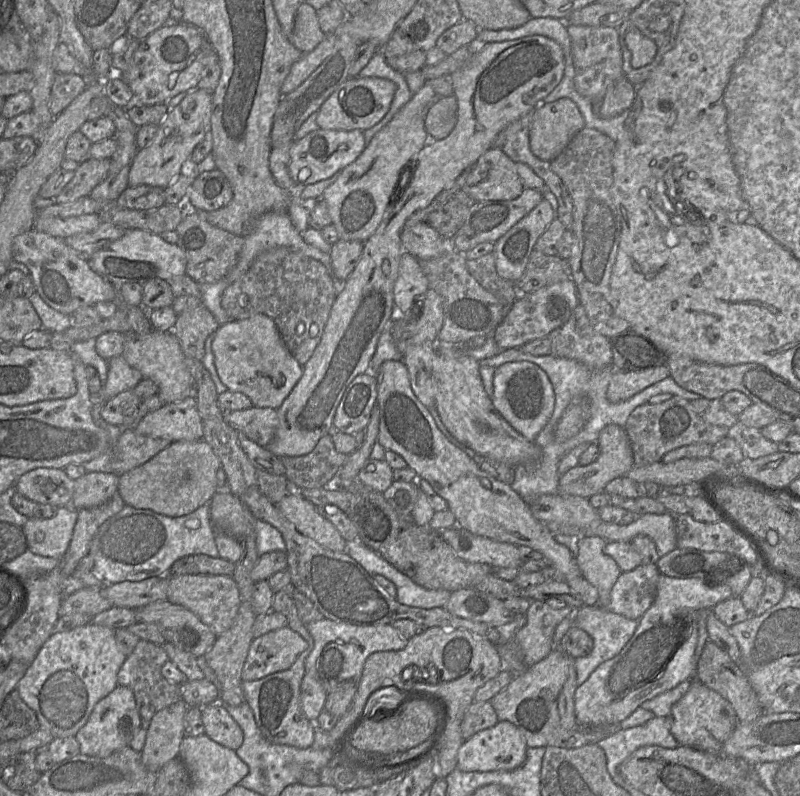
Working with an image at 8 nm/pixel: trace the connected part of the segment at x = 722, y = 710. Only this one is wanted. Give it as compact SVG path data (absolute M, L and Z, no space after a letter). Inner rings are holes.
M696 679L686 694L673 705L669 720L670 731L679 745L713 753L721 753L724 742L738 724L730 702Z

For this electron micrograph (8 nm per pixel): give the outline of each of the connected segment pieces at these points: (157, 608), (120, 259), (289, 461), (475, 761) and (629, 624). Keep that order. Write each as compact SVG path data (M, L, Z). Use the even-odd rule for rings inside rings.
M168 600L157 601L136 610L136 622L154 624L167 642L203 658L217 635L196 614Z
M127 229L126 233L107 247L96 251L89 259L90 268L115 287L128 282L144 285L151 279L170 282L186 274L186 257L177 244L171 244L158 234L140 229Z
M331 434L323 436L308 454L279 457L285 467L287 481L298 490L321 488L336 476L348 455L336 451Z
M498 721L493 727L481 730L464 740L457 754L456 768L463 772L512 771L524 764L528 746L522 732L509 721Z
M597 604L593 606L585 605L580 609L574 610L572 613L572 625L587 632L594 642L593 649L588 656L574 659L574 666L577 671L577 685L579 686L588 679L600 664L619 654L634 635L638 620L623 617Z

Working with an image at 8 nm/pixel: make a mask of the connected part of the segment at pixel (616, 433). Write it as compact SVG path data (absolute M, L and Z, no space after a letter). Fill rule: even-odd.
M616 424L607 425L600 432L596 443L600 449L599 457L589 465L578 465L561 475L557 494L588 499L602 493L610 481L625 476L634 467L632 448L624 427Z

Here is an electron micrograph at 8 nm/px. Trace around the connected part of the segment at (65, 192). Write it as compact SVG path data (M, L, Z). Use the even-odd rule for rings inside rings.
M87 158L80 163L72 180L54 199L55 203L69 203L81 197L89 196L92 190L105 178L110 163L111 159L93 158Z

